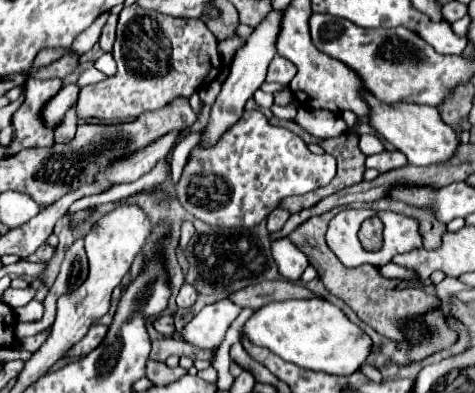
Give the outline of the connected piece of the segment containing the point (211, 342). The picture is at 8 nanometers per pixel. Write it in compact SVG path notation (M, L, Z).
M228 300L208 304L190 322L184 324L180 336L186 344L212 352L224 340L226 330L238 318L240 312L242 308Z

